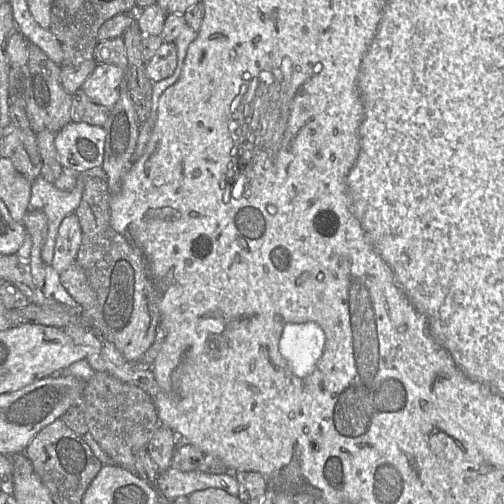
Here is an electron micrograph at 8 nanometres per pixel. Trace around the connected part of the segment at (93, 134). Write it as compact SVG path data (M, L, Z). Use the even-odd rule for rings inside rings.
M69 122L56 133L55 147L64 170L74 173L99 168L104 159L106 131L102 126Z

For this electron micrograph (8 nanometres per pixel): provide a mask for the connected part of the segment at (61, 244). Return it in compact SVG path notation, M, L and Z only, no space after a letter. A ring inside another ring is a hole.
M72 213L63 218L59 225L51 266L61 273L76 261L82 241L78 217Z

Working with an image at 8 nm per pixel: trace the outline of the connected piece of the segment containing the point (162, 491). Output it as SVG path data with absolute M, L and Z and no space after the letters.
M174 467L159 473L155 488L160 496L173 502L179 496L189 496L195 491L207 488L220 488L233 496L238 496L238 482L231 472L224 474L208 474L195 469L189 472L180 471Z

